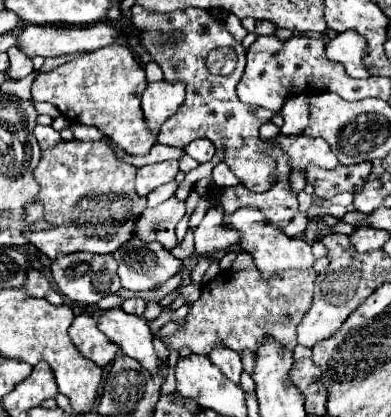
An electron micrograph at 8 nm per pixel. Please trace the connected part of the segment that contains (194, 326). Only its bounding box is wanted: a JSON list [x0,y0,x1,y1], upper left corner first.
[156,251,316,357]

